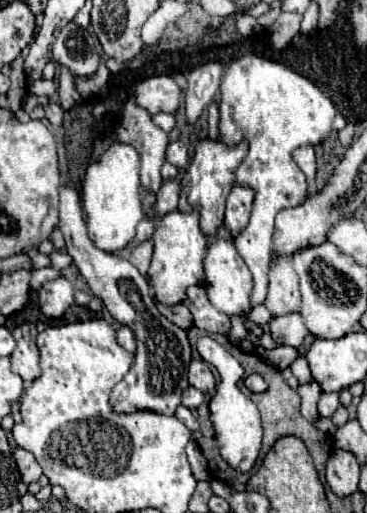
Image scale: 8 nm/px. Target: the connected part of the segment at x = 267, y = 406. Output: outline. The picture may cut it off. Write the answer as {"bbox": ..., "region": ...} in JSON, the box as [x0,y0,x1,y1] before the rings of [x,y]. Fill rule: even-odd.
{"bbox":[245,354,335,496],"region":[[[245,354],[245,374],[251,374],[251,372],[261,374],[265,378],[265,382],[269,384],[267,392],[255,394],[255,404],[259,408],[259,412],[261,412],[261,422],[263,422],[263,432],[265,432],[263,434],[263,446],[267,446],[267,450],[269,450],[273,446],[273,442],[277,438],[281,438],[281,436],[297,436],[297,438],[301,438],[309,448],[309,454],[311,454],[311,458],[313,458],[313,462],[317,466],[317,472],[319,472],[319,478],[321,478],[321,482],[325,486],[327,496],[335,496],[325,484],[325,462],[329,458],[329,440],[331,438],[327,434],[323,434],[315,424],[307,422],[301,416],[301,412],[299,412],[299,394],[285,384],[285,380],[281,376],[281,370],[277,370],[275,366],[265,364],[265,360],[261,360],[257,354]]]}

